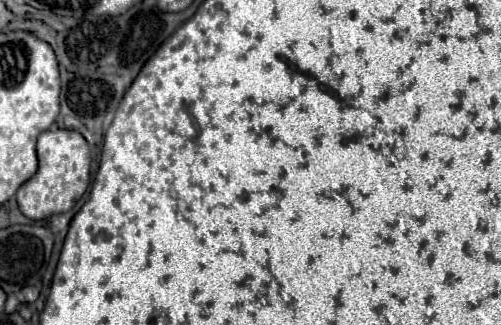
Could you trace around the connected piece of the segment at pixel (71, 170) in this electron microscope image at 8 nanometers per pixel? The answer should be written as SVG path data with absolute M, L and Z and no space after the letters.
M49 129L39 135L37 141L39 169L25 181L17 191L17 203L25 217L33 221L47 219L57 213L67 213L73 207L75 197L81 197L89 187L89 147L87 141L77 131Z

